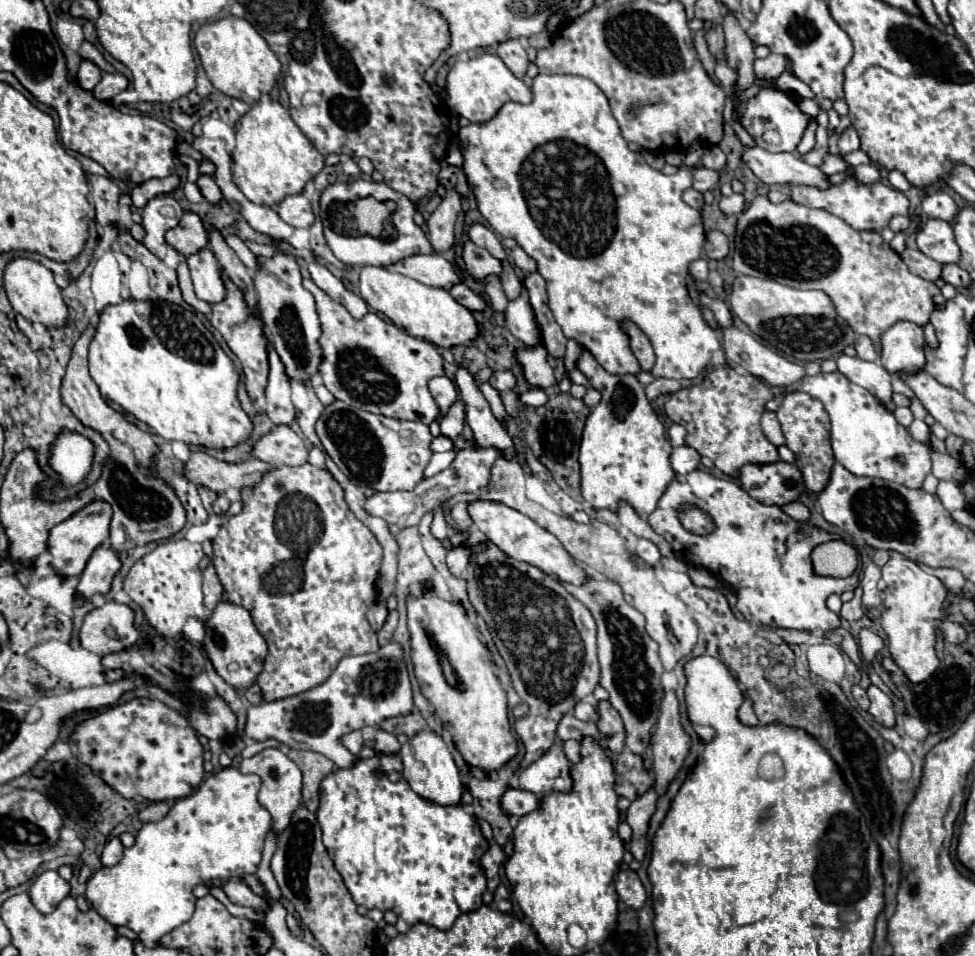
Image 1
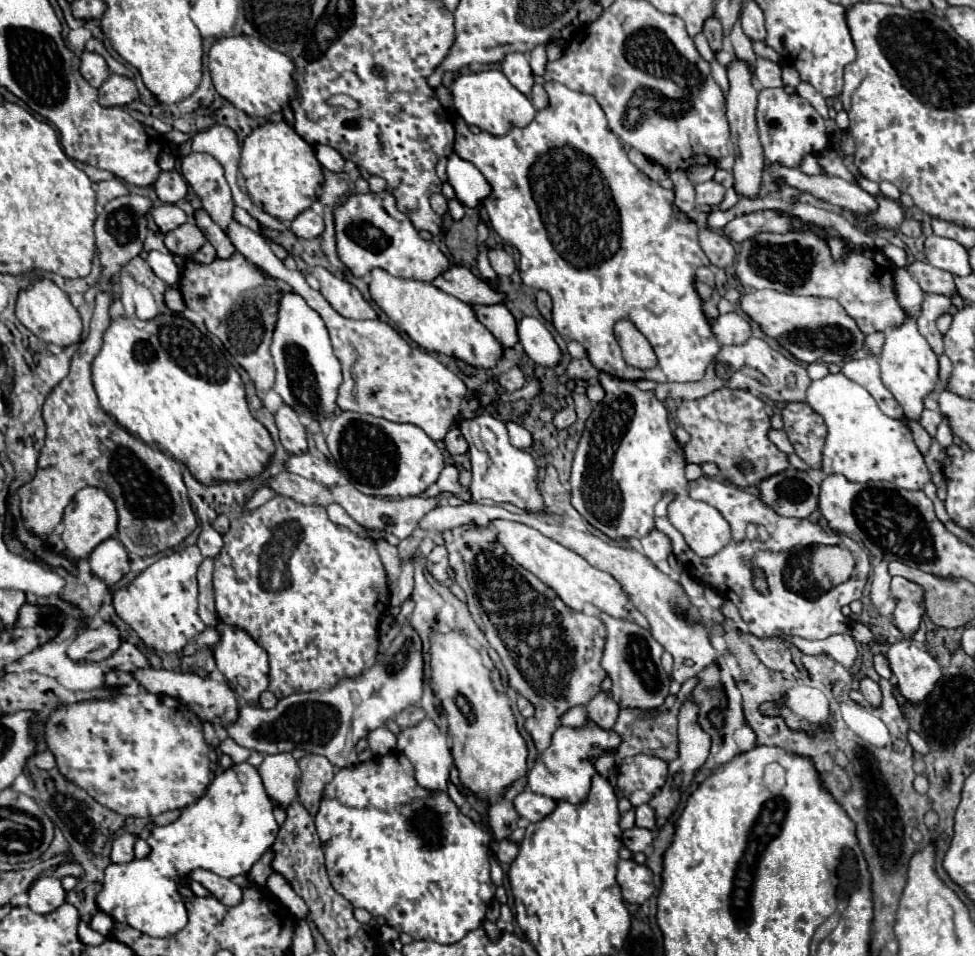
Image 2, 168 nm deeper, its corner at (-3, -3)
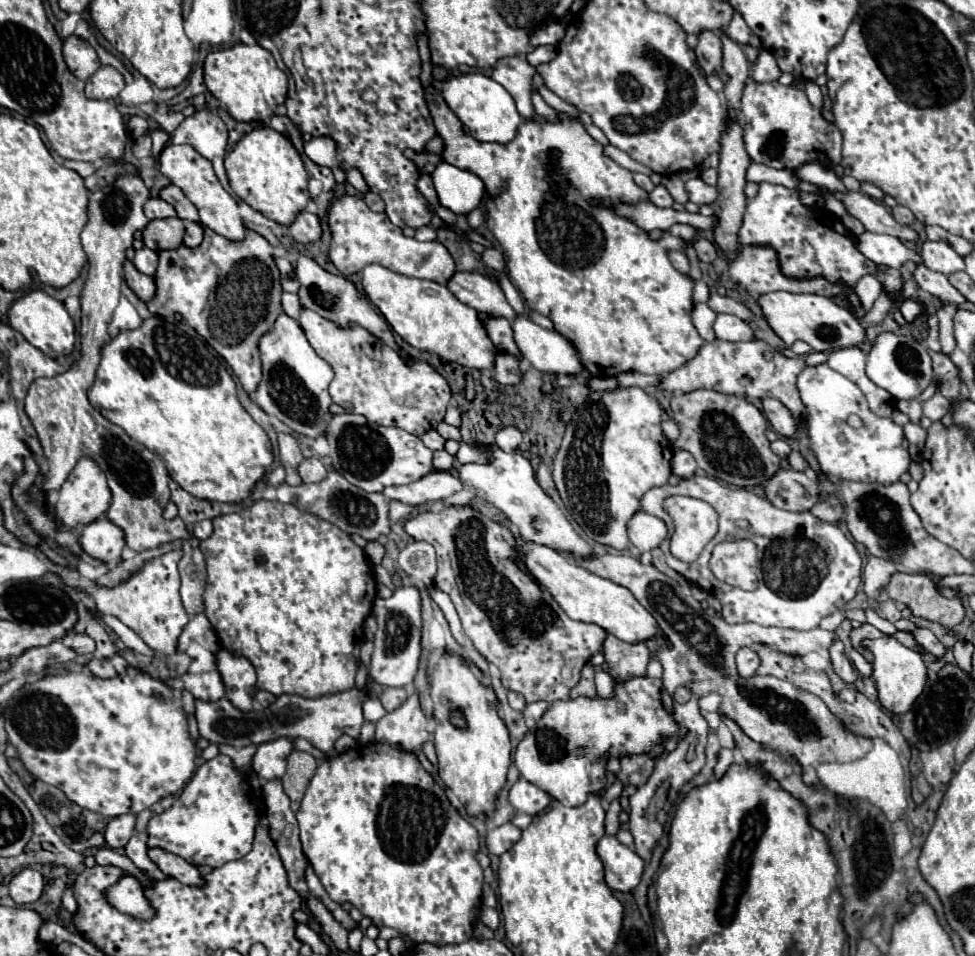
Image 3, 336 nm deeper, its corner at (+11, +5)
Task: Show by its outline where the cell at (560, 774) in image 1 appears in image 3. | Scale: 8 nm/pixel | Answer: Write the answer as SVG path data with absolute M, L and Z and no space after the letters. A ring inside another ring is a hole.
M631 678L615 686L615 696L611 700L601 698L577 698L577 700L559 700L537 720L537 724L527 732L515 750L515 766L519 768L521 778L545 790L551 798L559 800L563 806L581 806L585 804L589 792L597 794L605 786L605 762L609 756L619 754L661 754L661 738L675 736L679 730L673 716L661 704L661 680L659 678Z

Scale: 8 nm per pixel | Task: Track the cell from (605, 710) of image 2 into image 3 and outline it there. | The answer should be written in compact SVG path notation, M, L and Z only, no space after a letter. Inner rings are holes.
M585 664L585 668L583 668L583 672L581 672L581 680L579 680L579 684L571 690L571 698L579 698L579 696L595 698L595 696L597 696L593 674L595 674L593 666L591 666L591 664Z

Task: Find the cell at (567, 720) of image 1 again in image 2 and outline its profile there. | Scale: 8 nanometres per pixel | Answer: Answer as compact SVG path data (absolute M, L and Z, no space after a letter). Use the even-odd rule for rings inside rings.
M667 696L663 706L655 708L655 710L639 710L639 708L623 708L619 712L617 722L613 726L613 730L623 738L621 746L613 752L609 752L613 758L623 760L627 756L635 756L635 754L649 754L649 756L657 756L665 762L671 762L677 758L679 754L679 740L677 740L677 714L679 708L683 704L683 696Z

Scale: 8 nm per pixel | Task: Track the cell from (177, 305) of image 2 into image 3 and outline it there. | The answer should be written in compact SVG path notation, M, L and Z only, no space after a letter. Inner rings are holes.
M127 260L125 262L125 280L129 284L129 288L143 300L143 302L149 302L155 298L155 292L157 292L157 286L155 286L155 280L151 276L145 276L141 272L137 272L137 268Z

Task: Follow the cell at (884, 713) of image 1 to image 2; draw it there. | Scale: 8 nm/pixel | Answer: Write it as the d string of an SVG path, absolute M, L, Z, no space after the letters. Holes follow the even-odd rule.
M861 678L859 690L861 690L861 694L865 696L865 700L867 700L871 706L879 706L879 704L881 704L881 688L879 688L879 684L873 682L871 678Z

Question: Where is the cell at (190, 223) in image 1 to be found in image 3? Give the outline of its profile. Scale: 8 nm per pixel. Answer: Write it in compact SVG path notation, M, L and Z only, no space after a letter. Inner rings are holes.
M163 218L163 220L151 220L143 230L143 242L147 248L161 252L161 250L173 250L183 244L185 226L179 218Z

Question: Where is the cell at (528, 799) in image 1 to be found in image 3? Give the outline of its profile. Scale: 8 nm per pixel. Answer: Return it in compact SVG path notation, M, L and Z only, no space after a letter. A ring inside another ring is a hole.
M519 778L509 790L509 802L517 812L525 812L529 816L539 814L551 804L551 796L545 794L541 788L533 786L531 782Z

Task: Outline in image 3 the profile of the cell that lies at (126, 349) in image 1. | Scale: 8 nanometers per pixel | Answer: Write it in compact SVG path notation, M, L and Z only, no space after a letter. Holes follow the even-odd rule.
M151 316L139 328L121 330L103 344L95 382L87 390L87 396L93 408L115 412L115 424L157 454L169 476L195 498L239 502L251 494L253 484L263 478L267 466L273 462L271 442L265 430L239 404L235 382L223 358L201 336L189 336L171 318Z

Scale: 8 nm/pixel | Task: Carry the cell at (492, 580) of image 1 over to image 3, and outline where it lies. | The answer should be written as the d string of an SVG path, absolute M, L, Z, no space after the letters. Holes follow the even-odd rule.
M447 506L435 512L421 512L407 520L405 532L415 540L425 540L435 546L439 566L435 586L451 596L465 634L469 636L473 646L501 670L503 686L513 692L521 692L527 704L539 700L545 700L549 704L557 700L569 700L571 688L581 678L581 668L593 654L601 652L601 644L607 632L597 624L571 620L561 610L553 596L539 582L535 582L515 560L513 534L505 526L491 522L469 506Z

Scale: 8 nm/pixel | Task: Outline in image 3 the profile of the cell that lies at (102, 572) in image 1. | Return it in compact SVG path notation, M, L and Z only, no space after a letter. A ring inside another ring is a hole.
M99 518L91 524L87 524L81 532L79 542L81 542L81 548L89 556L93 556L105 564L117 564L121 558L121 550L125 546L121 528L113 526L107 518Z

